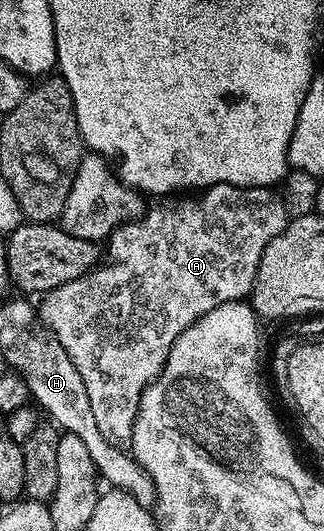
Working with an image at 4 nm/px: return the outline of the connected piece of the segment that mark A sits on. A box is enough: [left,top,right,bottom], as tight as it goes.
[39,184,287,446]

